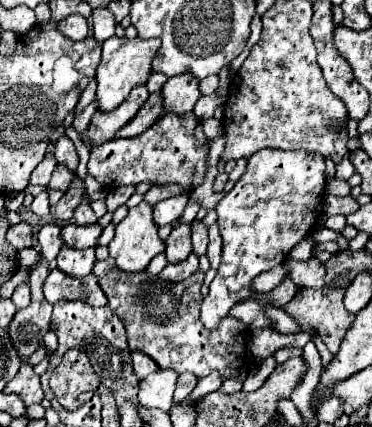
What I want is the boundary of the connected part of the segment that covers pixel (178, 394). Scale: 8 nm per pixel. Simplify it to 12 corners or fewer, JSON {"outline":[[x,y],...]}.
{"outline":[[191,373],[179,375],[175,401],[183,399],[197,385],[197,377]]}

